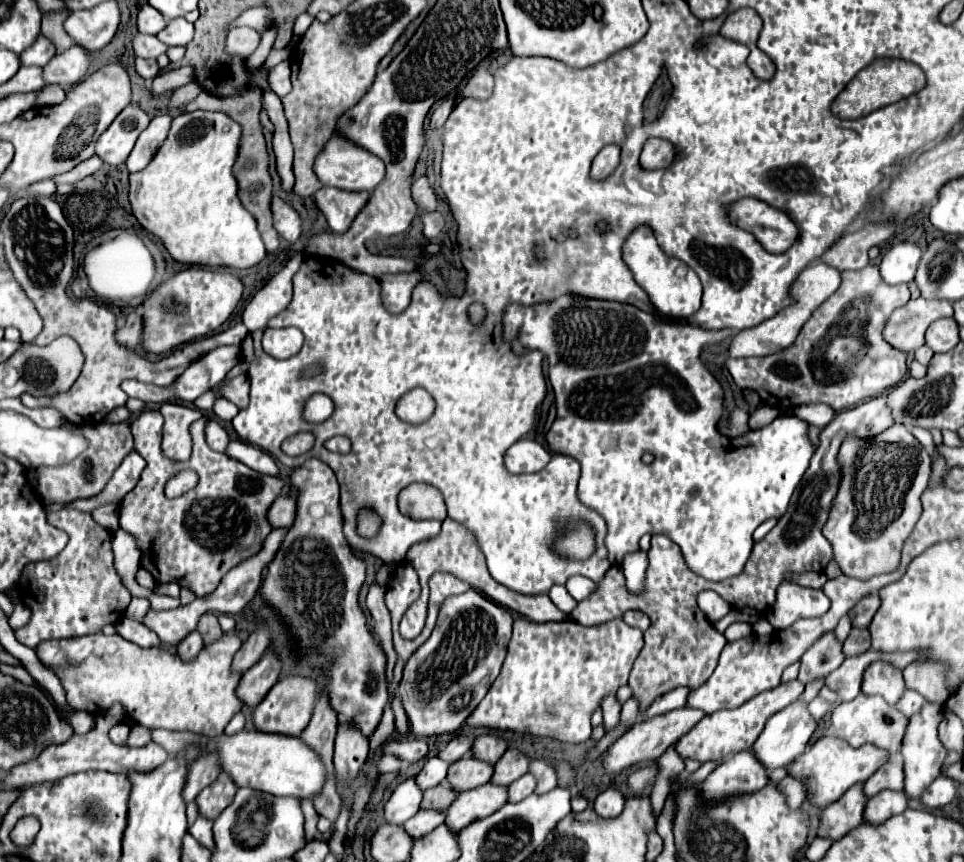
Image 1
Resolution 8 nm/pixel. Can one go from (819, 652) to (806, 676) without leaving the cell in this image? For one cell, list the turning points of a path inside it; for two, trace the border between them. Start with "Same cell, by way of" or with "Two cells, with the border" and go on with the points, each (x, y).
Same cell, by way of (813, 667)

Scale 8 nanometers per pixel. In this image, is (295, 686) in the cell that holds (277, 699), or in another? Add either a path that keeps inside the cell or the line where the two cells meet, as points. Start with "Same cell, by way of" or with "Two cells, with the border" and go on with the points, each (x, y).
Same cell, by way of (287, 696)

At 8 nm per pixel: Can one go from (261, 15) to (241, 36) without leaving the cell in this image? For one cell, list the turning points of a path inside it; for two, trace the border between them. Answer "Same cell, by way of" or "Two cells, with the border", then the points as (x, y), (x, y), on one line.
Two cells, with the border (232, 27), (236, 28), (237, 26), (250, 26), (252, 29), (255, 29), (259, 34), (261, 34)

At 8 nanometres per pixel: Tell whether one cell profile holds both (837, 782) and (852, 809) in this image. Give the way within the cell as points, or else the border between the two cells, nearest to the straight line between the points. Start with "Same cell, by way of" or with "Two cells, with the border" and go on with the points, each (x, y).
Two cells, with the border (822, 810), (835, 803), (838, 799), (841, 799), (842, 795), (850, 787), (863, 784)

